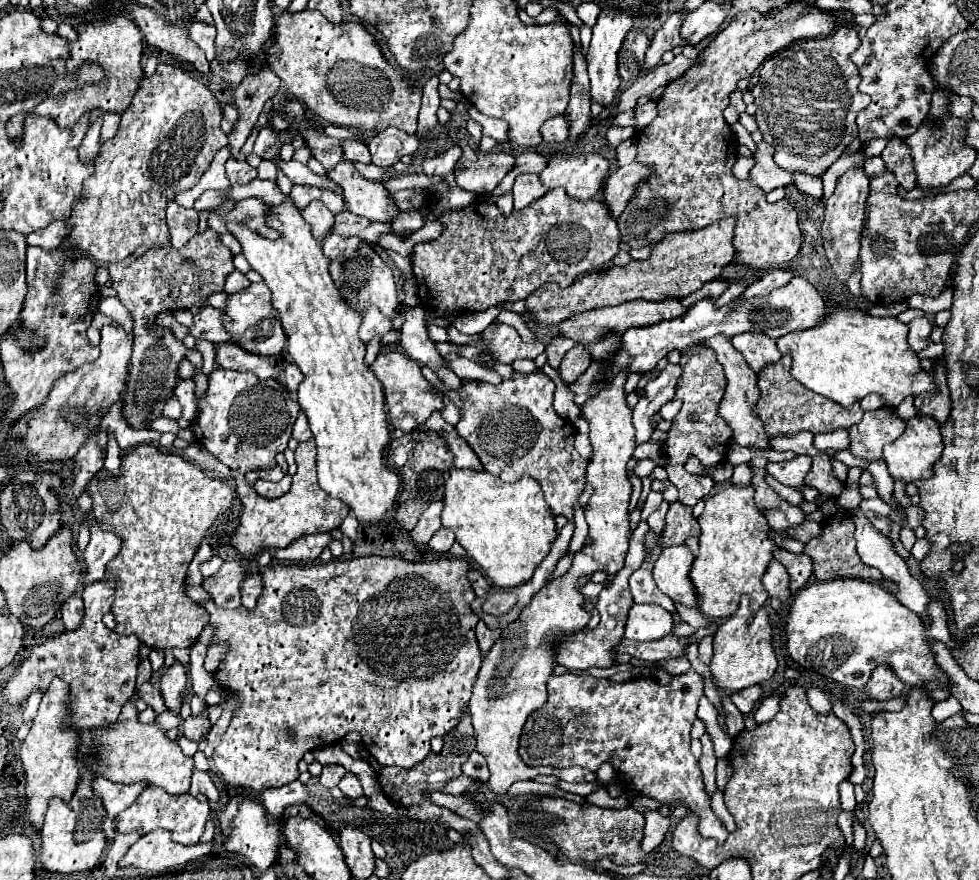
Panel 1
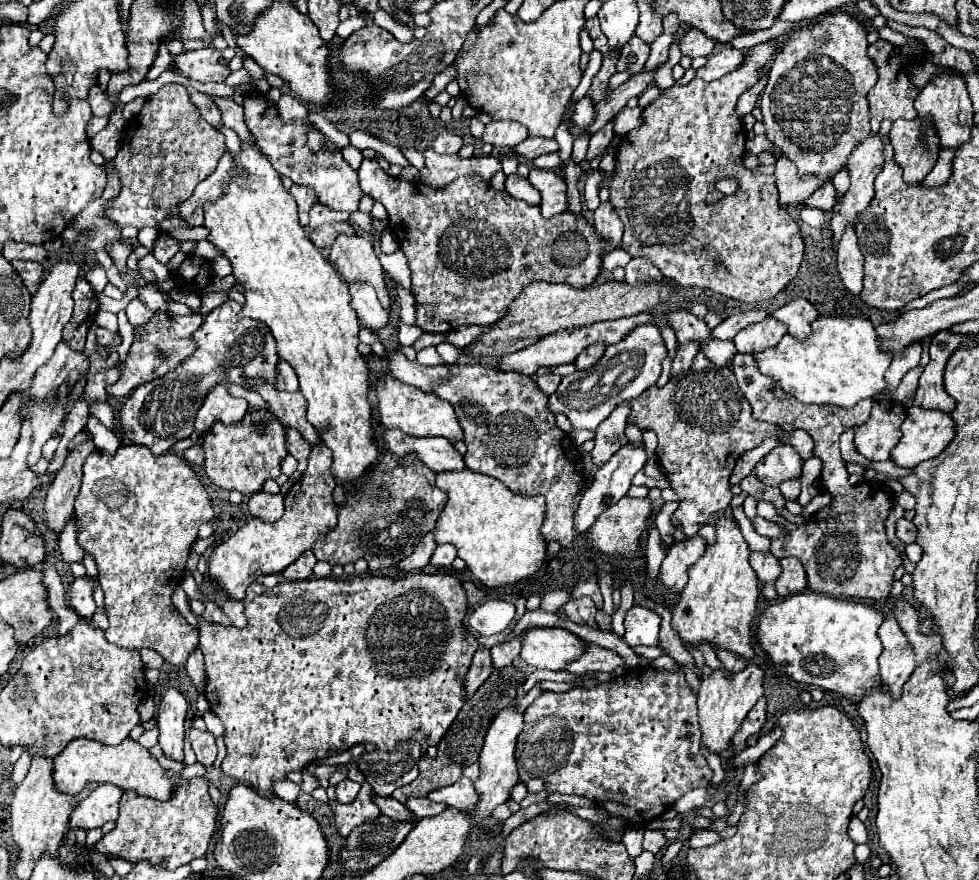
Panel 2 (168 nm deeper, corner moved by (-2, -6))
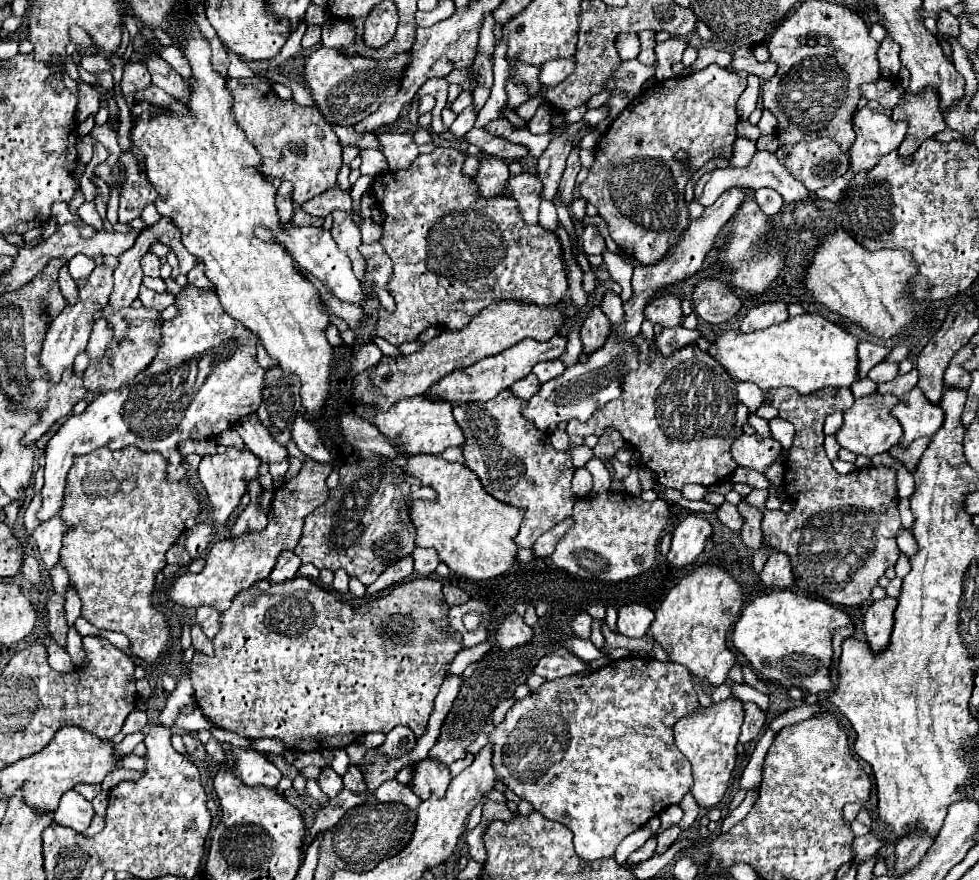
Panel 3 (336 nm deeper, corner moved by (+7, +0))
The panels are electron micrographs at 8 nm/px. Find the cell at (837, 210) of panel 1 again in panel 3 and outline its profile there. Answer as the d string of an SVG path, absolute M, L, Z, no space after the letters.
M867 107L855 111L853 129L855 129L855 141L849 149L853 175L873 169L881 159L881 155L899 149L901 141L907 135L905 121L895 123L885 113Z

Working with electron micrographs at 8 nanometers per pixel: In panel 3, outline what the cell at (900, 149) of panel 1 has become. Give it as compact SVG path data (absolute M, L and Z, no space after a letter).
M929 89L917 95L907 93L905 105L899 105L897 109L893 109L891 119L907 121L909 125L909 133L899 147L901 157L913 155L923 141L931 139L935 133L945 129L945 121L941 113L937 113L937 95L929 93Z

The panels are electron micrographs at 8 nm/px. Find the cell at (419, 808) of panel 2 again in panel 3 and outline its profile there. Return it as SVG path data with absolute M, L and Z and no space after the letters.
M391 779L391 781L385 781L385 785L381 785L377 791L375 791L375 797L377 801L381 803L403 803L407 805L409 809L417 809L421 805L421 799L407 787L407 785L401 785L399 781Z

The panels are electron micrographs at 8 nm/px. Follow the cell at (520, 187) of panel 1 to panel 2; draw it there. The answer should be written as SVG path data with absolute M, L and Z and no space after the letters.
M518 173L508 175L504 187L506 187L506 191L508 191L514 199L526 201L526 203L530 203L530 205L538 205L538 203L540 203L540 193L528 183L528 179L520 177Z

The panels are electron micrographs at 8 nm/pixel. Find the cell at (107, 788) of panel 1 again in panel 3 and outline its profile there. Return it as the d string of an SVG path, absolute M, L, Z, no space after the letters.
M67 791L61 801L59 801L59 809L55 809L53 819L59 825L71 827L75 831L85 831L91 825L95 811L91 801L87 801L83 795L79 795L77 791Z

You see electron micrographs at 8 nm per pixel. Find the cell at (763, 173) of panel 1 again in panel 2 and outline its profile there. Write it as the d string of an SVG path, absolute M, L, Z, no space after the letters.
M780 157L776 161L776 187L780 195L780 205L788 203L804 203L816 189L826 185L828 181L818 179L816 175L798 175L796 165L788 157Z

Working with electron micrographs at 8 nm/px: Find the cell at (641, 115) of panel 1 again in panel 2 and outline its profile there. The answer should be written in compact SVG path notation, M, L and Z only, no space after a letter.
M624 107L624 109L620 111L620 115L612 119L612 123L614 123L614 131L616 131L618 135L624 135L626 131L638 127L638 125L640 125L640 123L638 123L638 121L640 121L640 113L642 113L640 107L634 107L634 109Z

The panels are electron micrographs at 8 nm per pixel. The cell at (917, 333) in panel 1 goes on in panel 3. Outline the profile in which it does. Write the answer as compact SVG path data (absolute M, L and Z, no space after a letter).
M881 361L879 365L875 365L867 377L875 383L885 383L885 381L891 381L895 375L899 373L899 363L889 363L889 361Z

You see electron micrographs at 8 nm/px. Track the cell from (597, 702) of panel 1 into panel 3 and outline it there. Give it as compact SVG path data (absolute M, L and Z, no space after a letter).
M627 657L627 659L619 659L619 661L611 661L609 665L605 665L599 671L591 671L585 677L577 677L577 675L569 675L569 677L561 677L557 681L547 681L543 683L539 689L535 689L533 693L529 693L527 697L519 699L505 715L503 723L495 727L495 731L491 733L491 743L493 743L493 769L495 775L501 783L505 783L513 793L517 793L519 797L523 797L525 801L529 801L535 811L543 813L545 817L559 821L563 825L567 825L573 835L575 835L575 851L581 859L585 861L595 861L595 859L603 859L603 857L611 857L615 853L615 847L623 841L623 837L627 837L629 833L637 831L639 827L643 827L651 817L655 817L659 811L663 811L667 805L679 803L683 799L683 795L691 789L693 785L693 773L691 773L691 765L689 761L685 761L685 757L681 757L681 751L677 749L675 741L673 741L673 725L677 723L677 717L683 717L685 713L689 713L689 709L697 707L697 693L691 685L689 679L689 671L685 669L685 665L679 663L661 663L655 661L653 657Z

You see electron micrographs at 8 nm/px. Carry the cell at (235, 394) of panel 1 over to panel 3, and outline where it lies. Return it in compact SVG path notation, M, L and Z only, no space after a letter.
M227 447L225 453L215 453L215 455L205 455L199 465L199 479L203 487L207 489L207 495L213 503L213 521L217 525L223 525L231 511L239 505L241 497L247 493L247 483L259 477L259 467L261 459L253 455L247 447L237 449L237 447Z

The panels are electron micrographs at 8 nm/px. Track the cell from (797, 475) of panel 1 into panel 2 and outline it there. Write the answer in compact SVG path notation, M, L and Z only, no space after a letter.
M778 443L754 467L754 475L770 487L778 487L782 481L788 479L798 479L800 473L802 473L802 459L788 443Z

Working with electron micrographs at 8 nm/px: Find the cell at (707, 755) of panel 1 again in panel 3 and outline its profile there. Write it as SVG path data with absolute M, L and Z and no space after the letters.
M673 825L673 827L665 829L665 831L657 837L657 851L655 851L655 853L663 853L663 851L667 851L667 849L675 843L675 839L679 837L679 833L681 833L679 825Z

